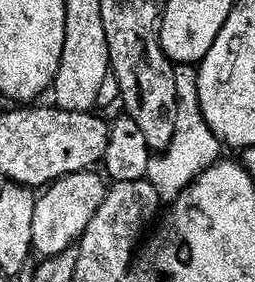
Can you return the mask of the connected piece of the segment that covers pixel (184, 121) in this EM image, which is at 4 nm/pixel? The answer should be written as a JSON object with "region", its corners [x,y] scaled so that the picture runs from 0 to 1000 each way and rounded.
{"region":[[[702,227],[686,241],[694,284],[694,468],[678,468],[678,511],[647,535],[612,543],[584,582],[573,642],[616,667],[627,706],[643,720],[690,716],[765,635],[863,571],[867,507],[859,486],[827,465],[804,411],[788,397],[788,340],[780,337],[780,255],[761,230]]]}

